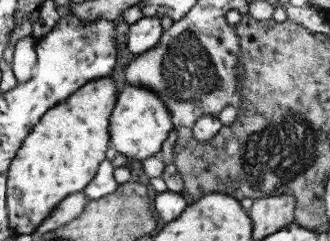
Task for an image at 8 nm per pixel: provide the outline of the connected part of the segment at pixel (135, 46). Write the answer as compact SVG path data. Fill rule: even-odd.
M142 17L136 23L129 24L128 49L135 56L152 49L160 41L164 31L160 20L155 17Z

